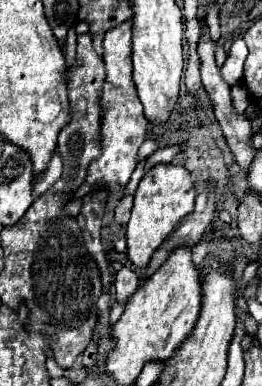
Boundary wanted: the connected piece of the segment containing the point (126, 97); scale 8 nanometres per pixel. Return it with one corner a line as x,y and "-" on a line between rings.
130,19
110,29
104,37
104,63
106,63
106,83
102,89
102,131
100,131
100,143
102,143
102,155
94,159
88,167
88,183
96,183
104,179
108,183
110,193
118,193
126,187
130,181
132,171
136,169
136,153
140,145
146,139
148,119
144,117
142,103
136,95
132,71
130,71
130,57
128,57
128,29
132,29

